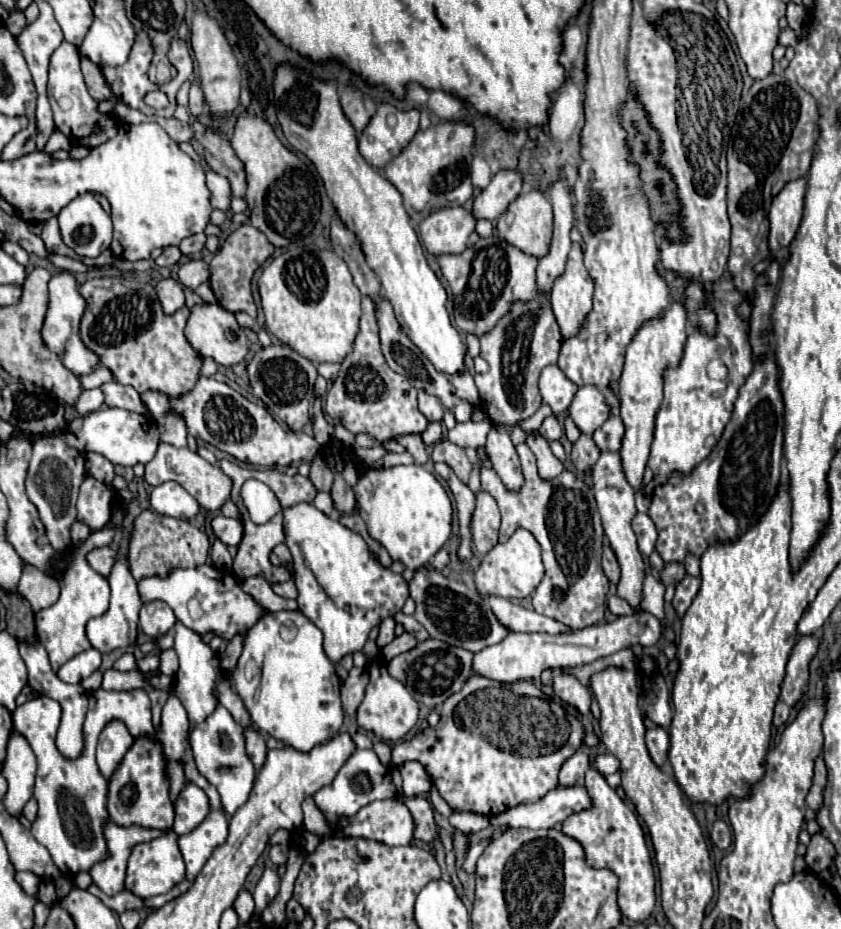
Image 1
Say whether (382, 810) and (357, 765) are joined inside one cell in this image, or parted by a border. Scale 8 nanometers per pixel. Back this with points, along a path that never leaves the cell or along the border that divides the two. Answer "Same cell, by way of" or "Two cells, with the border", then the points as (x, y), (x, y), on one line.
Two cells, with the border (344, 836), (341, 828), (344, 820), (354, 817), (363, 807), (366, 807), (373, 801), (398, 798)

